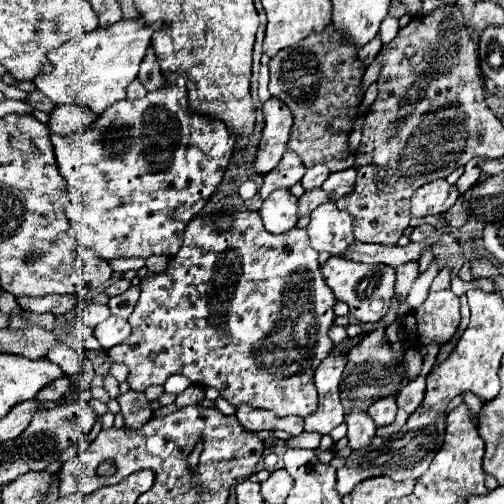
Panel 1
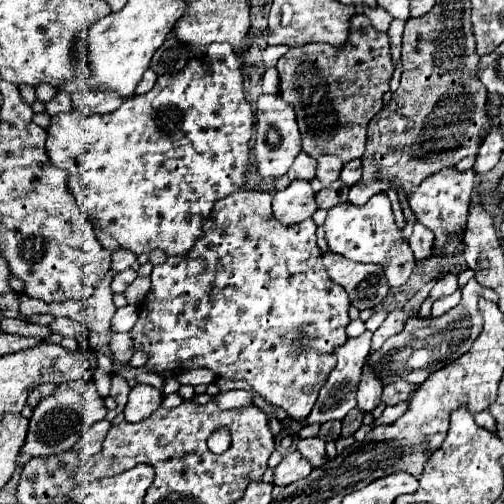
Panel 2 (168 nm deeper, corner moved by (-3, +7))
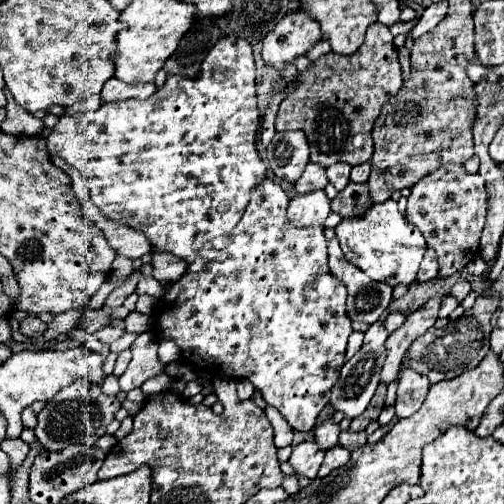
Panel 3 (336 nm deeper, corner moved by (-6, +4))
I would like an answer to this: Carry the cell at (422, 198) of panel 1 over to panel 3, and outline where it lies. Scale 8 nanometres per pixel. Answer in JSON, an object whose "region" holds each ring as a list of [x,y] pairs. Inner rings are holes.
{"region":[[[444,164],[412,187],[406,221],[418,227],[426,243],[436,251],[440,277],[450,277],[478,257],[478,243],[486,221],[486,181],[478,173],[466,173],[463,165]]]}

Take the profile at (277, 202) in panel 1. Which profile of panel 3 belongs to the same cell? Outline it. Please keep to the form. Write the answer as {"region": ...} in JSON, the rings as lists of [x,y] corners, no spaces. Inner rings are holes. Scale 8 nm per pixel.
{"region":[[[312,191],[306,195],[296,195],[290,201],[288,213],[292,217],[294,225],[324,225],[330,211],[330,199],[324,191]]]}

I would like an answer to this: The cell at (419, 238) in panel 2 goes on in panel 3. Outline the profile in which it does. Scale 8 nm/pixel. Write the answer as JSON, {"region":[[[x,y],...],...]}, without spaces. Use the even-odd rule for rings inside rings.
{"region":[[[428,247],[424,259],[422,259],[422,265],[420,265],[420,271],[418,271],[418,281],[424,283],[424,281],[430,281],[430,279],[436,279],[438,277],[438,257],[434,255],[434,249]]]}

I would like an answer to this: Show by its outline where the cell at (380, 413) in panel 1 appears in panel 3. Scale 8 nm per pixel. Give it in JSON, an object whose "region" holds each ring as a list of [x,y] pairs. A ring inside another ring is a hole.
{"region":[[[406,369],[398,381],[398,397],[396,397],[396,405],[394,405],[396,415],[398,417],[414,415],[426,399],[428,387],[430,387],[430,381],[426,375]]]}

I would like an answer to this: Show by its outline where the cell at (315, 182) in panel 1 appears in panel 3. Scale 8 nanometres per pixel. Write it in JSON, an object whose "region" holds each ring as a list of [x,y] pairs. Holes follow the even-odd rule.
{"region":[[[334,163],[332,167],[328,167],[326,169],[326,175],[328,175],[328,179],[330,179],[330,183],[338,189],[338,191],[342,191],[348,183],[350,183],[350,165],[346,165],[346,163]]]}

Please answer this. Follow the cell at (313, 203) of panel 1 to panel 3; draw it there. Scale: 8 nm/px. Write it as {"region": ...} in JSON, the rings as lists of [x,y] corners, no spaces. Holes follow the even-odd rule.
{"region":[[[348,183],[344,191],[340,191],[332,199],[332,211],[342,215],[342,217],[354,217],[354,215],[364,215],[366,209],[372,205],[370,193],[368,193],[368,183]]]}

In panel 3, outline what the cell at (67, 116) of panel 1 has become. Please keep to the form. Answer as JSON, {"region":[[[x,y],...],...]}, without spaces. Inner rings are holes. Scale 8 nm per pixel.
{"region":[[[112,77],[102,87],[102,101],[116,103],[126,99],[148,99],[156,91],[154,83],[122,83],[120,79]]]}

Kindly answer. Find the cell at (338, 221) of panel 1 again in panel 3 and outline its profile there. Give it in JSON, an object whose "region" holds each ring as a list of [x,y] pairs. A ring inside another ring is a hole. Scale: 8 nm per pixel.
{"region":[[[388,199],[380,205],[372,205],[362,217],[344,217],[336,227],[336,237],[344,251],[344,257],[360,267],[370,279],[388,283],[392,287],[400,283],[414,283],[420,261],[426,253],[426,241],[418,227],[412,227],[404,215],[398,211],[394,199]]]}

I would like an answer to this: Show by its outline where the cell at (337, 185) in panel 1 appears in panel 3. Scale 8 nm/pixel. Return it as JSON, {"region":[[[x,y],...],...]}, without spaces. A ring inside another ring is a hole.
{"region":[[[366,161],[366,163],[362,163],[362,165],[356,165],[356,167],[352,167],[350,179],[352,179],[354,183],[366,183],[368,177],[370,177],[370,169],[372,169],[372,163],[370,163],[370,161]]]}

